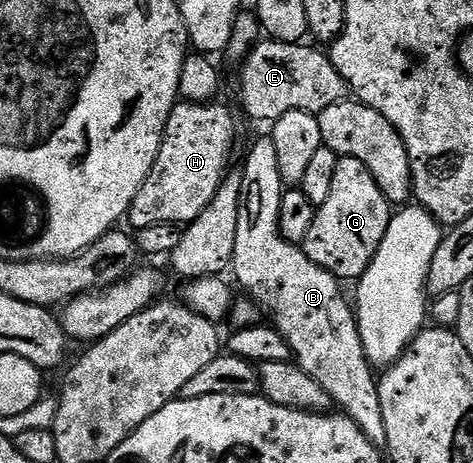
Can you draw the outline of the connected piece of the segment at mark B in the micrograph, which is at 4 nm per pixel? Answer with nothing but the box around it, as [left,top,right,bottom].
[231,136,385,447]

